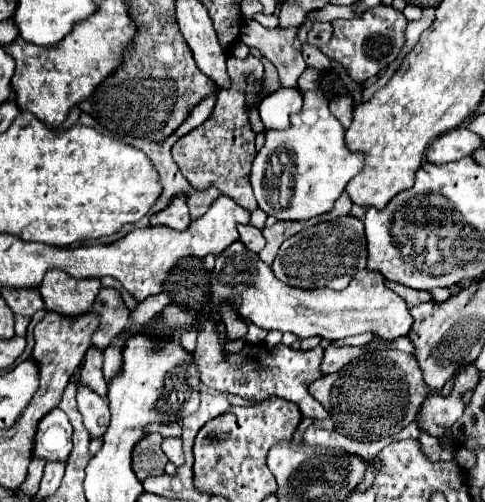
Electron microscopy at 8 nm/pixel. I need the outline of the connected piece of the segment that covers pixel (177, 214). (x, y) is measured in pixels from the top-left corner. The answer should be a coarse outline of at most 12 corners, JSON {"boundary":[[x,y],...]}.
{"boundary":[[175,195],[163,211],[151,215],[151,225],[179,231],[191,223],[187,195]]}

